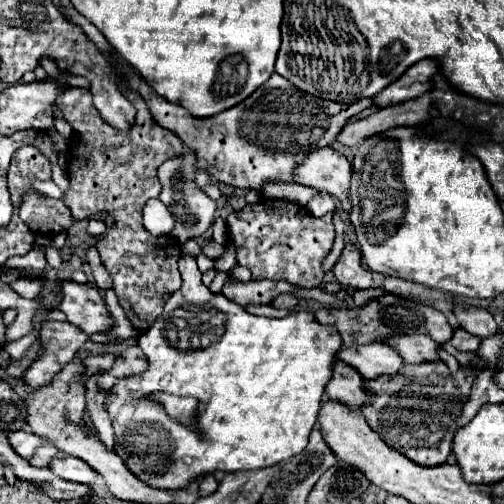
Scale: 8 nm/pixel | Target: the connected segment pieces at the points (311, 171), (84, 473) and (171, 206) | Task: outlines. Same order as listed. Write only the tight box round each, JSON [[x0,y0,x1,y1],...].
[[296,146,352,200],[50,452,100,484],[158,144,216,244]]

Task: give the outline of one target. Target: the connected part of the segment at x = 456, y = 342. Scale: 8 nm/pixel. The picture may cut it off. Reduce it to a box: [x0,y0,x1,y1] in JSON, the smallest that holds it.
[450,328,480,352]

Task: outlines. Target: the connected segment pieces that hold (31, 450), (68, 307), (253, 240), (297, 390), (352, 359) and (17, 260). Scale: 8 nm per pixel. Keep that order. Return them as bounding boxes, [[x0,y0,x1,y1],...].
[[8,430,44,460],[58,280,112,336],[226,198,334,288],[106,254,342,490],[338,342,404,380],[6,248,47,273]]

